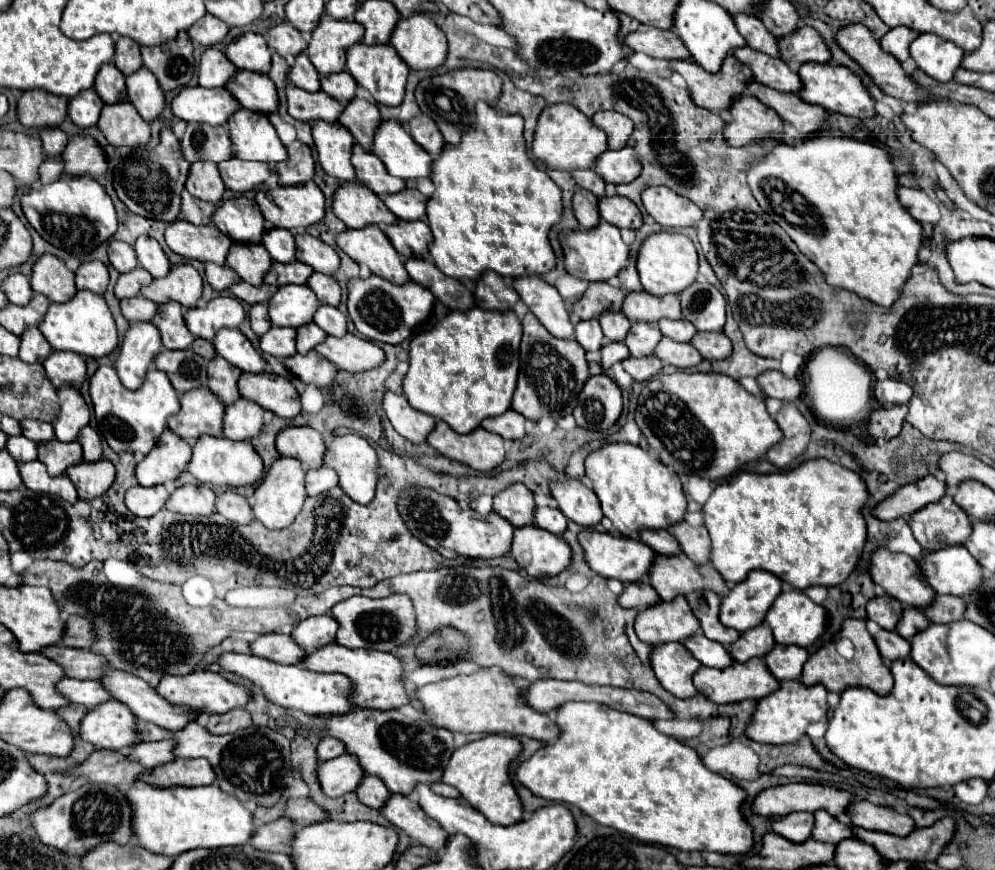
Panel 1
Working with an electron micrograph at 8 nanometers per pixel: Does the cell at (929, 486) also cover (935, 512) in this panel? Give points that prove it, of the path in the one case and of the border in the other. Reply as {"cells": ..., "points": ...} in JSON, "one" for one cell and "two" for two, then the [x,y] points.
{"cells":"two","points":[[907,520],[912,513],[916,513],[922,507],[942,499],[948,491]]}

